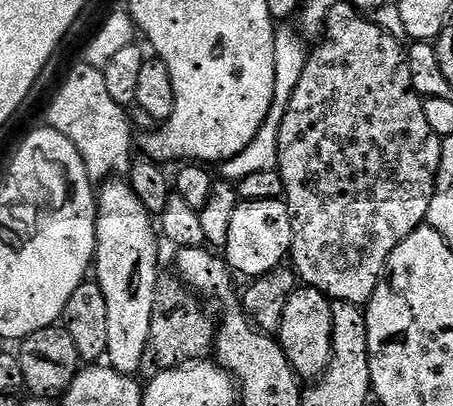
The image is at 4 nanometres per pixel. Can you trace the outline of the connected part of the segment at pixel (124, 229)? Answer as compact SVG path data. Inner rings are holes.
M127 180L103 182L96 193L94 279L102 287L102 295L106 295L106 324L110 326L106 331L106 361L119 373L139 374L144 363L156 280L162 275L161 270L156 270L160 265L159 244L153 214L142 207L142 199L134 195Z

